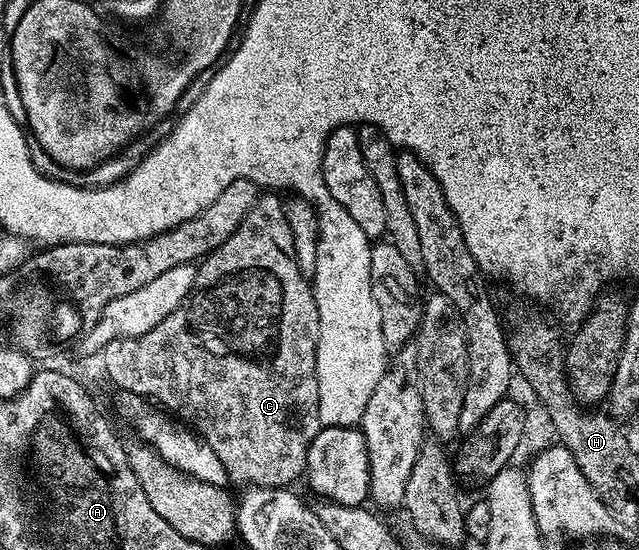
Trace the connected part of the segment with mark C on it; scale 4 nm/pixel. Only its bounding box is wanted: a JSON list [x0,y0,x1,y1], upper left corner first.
[99,191,323,489]

